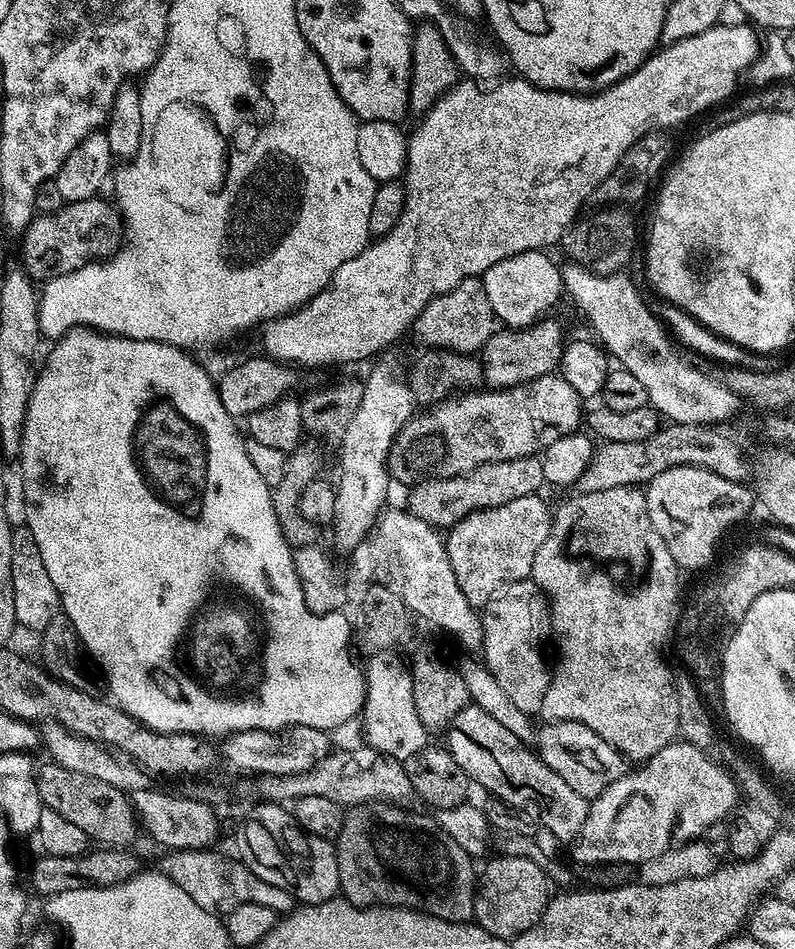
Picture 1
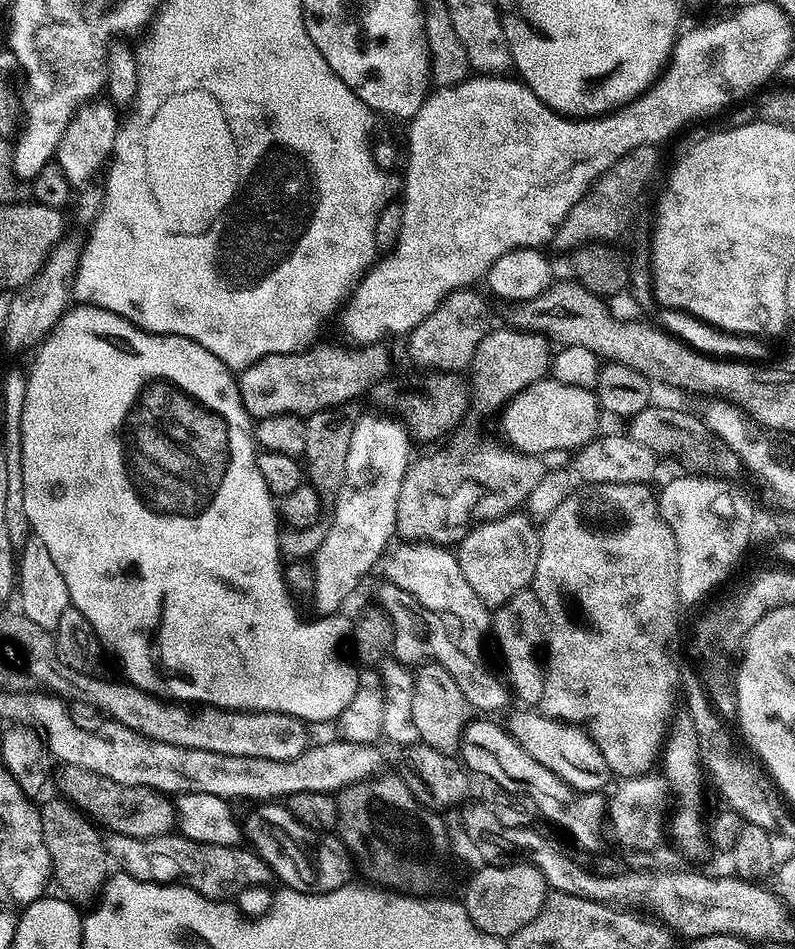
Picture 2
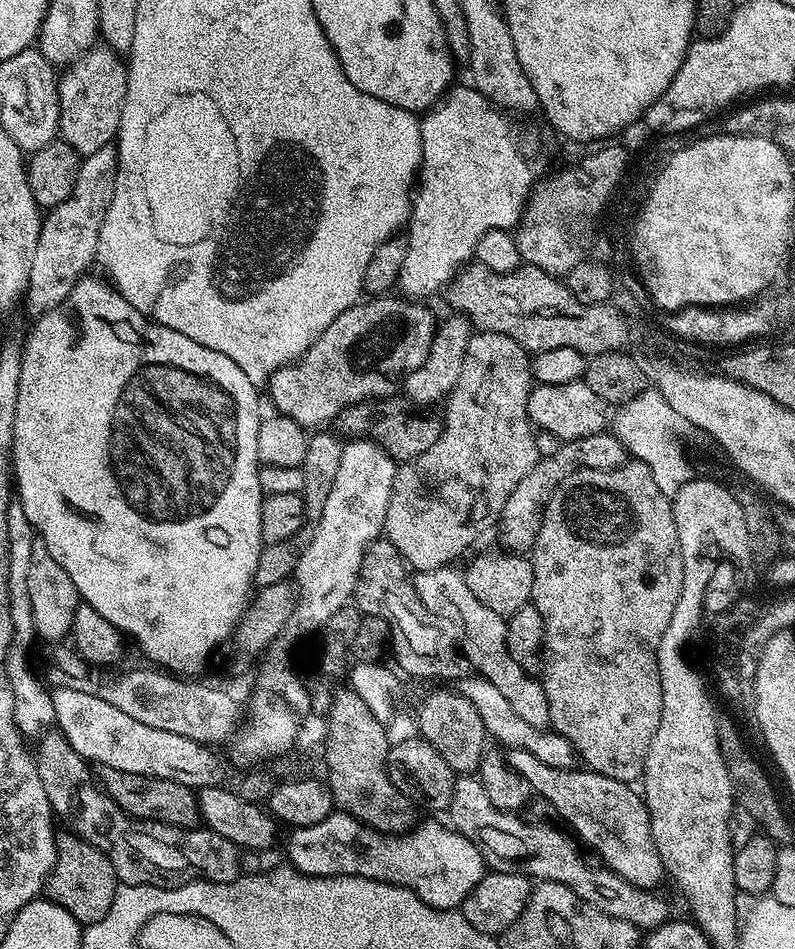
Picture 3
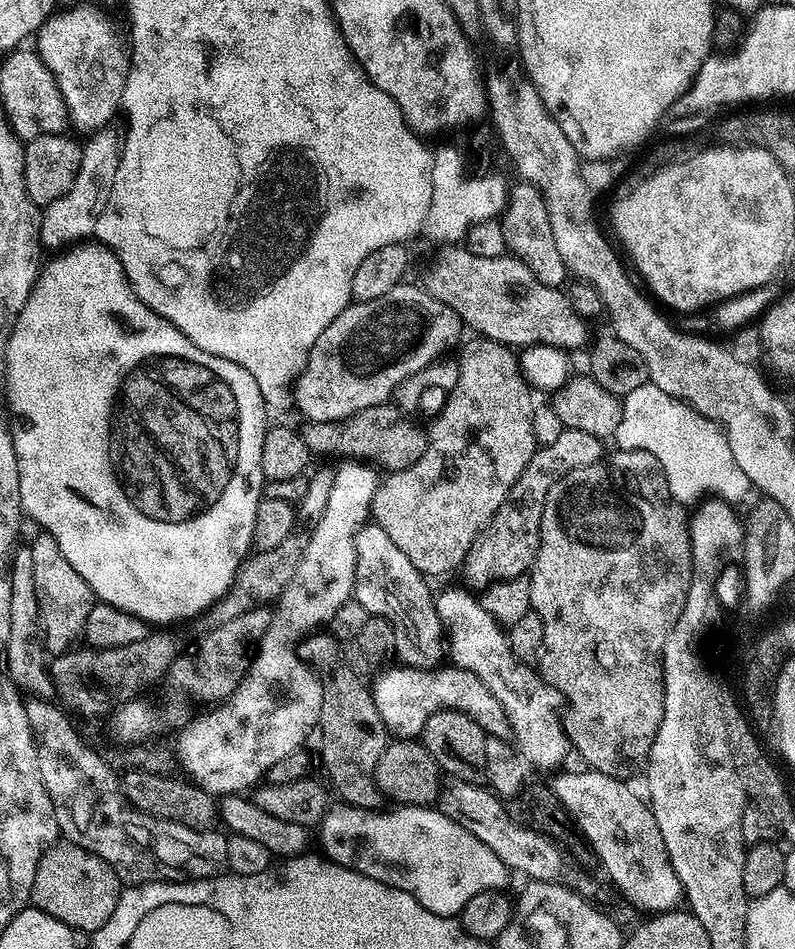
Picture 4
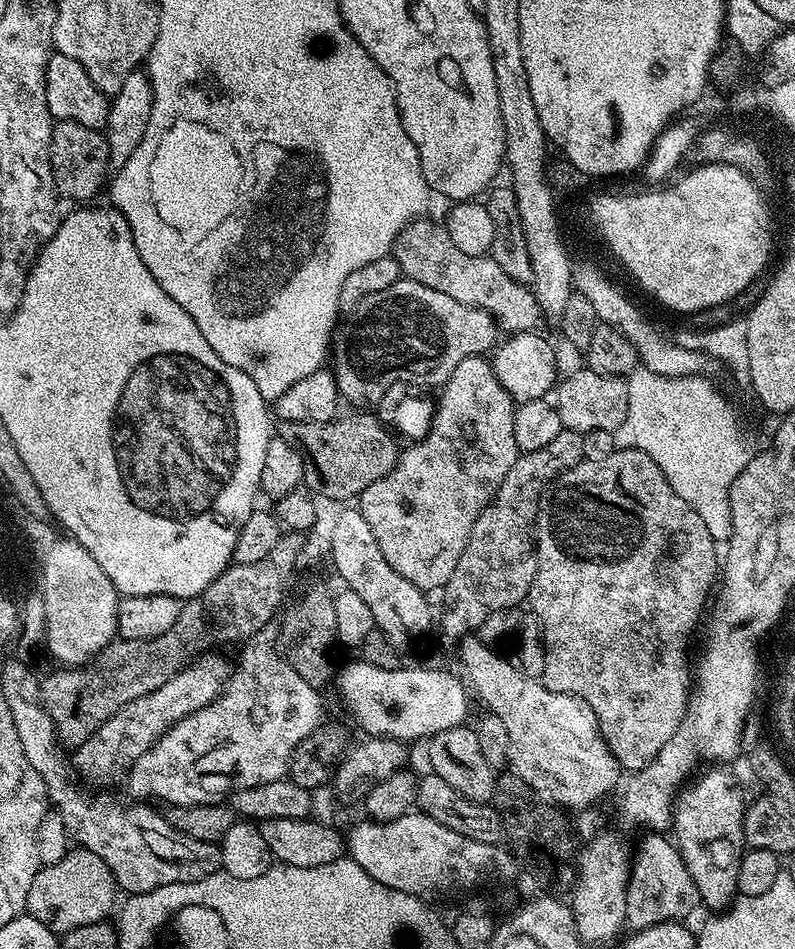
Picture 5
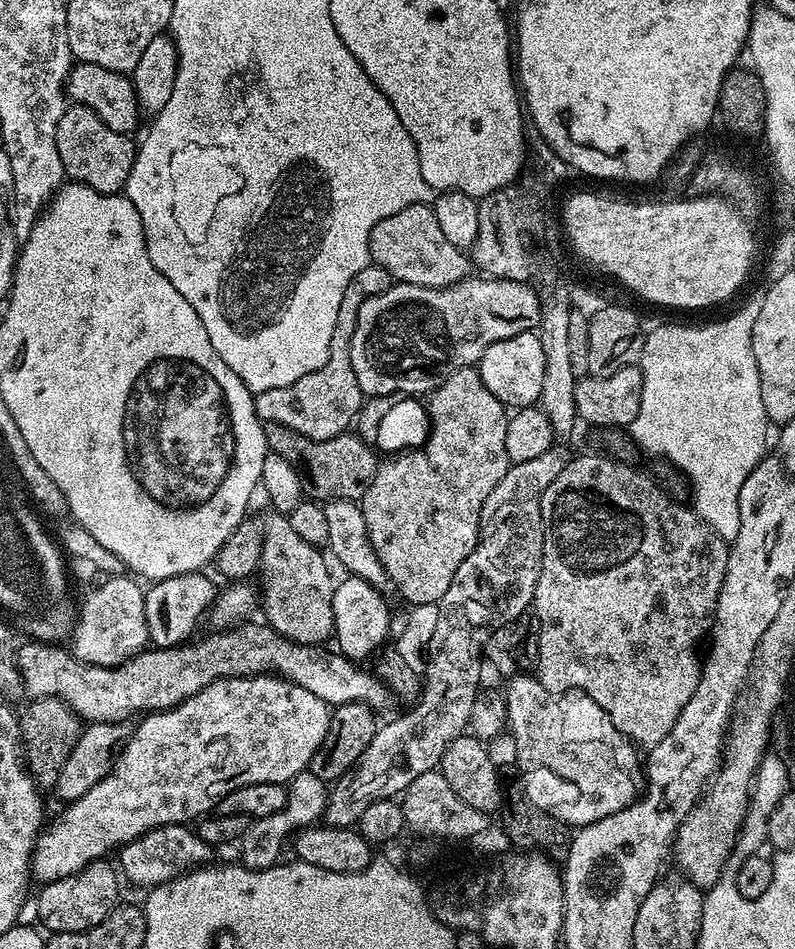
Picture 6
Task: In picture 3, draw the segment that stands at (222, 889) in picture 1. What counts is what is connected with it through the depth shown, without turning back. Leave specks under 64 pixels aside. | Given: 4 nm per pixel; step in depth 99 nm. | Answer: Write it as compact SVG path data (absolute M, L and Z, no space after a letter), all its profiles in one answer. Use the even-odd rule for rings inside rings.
M59 730L45 732L37 744L39 746L38 750L36 749L36 769L42 781L42 786L45 787L46 798L51 804L53 815L59 821L62 819L67 829L75 832L84 841L90 842L96 849L102 850L110 858L117 881L120 884L164 886L193 879L226 883L234 881L236 877L241 875L242 854L229 839L202 826L180 828L175 824L133 820L104 793L102 788L93 782L94 778L89 763L84 761L73 747L66 742L65 736Z

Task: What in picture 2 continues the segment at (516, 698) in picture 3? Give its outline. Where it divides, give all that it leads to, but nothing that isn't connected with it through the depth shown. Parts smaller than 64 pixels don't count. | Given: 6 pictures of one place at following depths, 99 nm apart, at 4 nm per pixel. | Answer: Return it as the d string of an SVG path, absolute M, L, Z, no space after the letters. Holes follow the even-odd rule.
M400 542L394 548L383 557L383 579L396 588L406 590L406 594L410 594L426 611L438 614L454 646L458 646L462 654L480 660L484 635L487 637L490 632L490 610L482 598L470 590L470 582L466 582L462 575L462 566L458 566L455 551L427 542Z

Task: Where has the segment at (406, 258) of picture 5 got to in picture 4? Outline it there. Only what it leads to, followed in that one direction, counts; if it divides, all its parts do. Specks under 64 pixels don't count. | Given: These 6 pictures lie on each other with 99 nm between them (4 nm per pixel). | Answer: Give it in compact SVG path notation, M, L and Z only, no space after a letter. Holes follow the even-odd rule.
M444 246L440 253L428 264L424 272L422 287L438 302L450 306L460 316L465 325L473 328L473 333L479 334L483 339L493 340L499 344L507 344L513 349L520 350L530 344L545 344L565 350L580 348L589 343L589 326L585 319L579 317L571 308L567 295L560 288L551 288L542 282L522 263L511 254L498 258L478 258L466 246Z

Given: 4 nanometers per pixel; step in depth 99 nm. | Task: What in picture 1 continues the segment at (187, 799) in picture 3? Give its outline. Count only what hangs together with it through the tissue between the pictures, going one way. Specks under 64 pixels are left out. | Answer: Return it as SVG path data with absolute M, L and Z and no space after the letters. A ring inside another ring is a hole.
M59 762L47 763L40 764L36 773L38 794L41 795L43 807L58 810L62 818L74 822L74 826L80 827L89 841L97 845L123 848L128 844L127 840L135 838L136 828L138 832L138 813L125 789L110 786L110 782L98 782L98 778L90 778L90 774L78 774L78 770L66 770L66 766L62 766Z

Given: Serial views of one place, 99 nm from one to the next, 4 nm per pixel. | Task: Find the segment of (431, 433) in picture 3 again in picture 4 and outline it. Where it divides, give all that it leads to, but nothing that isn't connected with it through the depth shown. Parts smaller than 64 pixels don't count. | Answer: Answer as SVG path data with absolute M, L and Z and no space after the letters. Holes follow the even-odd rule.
M388 402L358 410L358 414L334 422L308 422L303 426L302 435L313 457L341 456L341 461L368 464L385 473L401 472L414 466L428 445L427 431Z

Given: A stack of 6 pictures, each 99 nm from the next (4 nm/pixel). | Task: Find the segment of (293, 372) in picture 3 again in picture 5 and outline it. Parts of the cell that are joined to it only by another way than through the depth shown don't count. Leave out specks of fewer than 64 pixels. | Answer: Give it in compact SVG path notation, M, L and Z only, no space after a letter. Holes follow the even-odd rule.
M401 278L394 286L381 292L369 292L347 320L344 332L337 331L331 341L330 368L336 378L336 389L345 401L356 404L352 406L379 405L384 392L394 382L407 386L425 384L433 390L439 389L448 381L450 374L454 374L454 366L458 366L458 362L487 353L487 348L491 349L497 343L498 325L490 312L454 302L454 298L447 294L430 290L430 286L422 286L422 282L407 278Z

